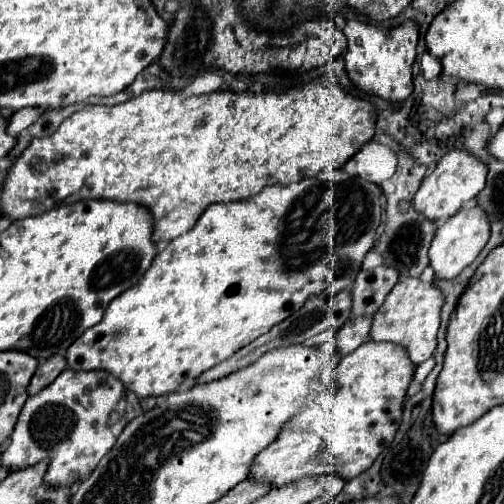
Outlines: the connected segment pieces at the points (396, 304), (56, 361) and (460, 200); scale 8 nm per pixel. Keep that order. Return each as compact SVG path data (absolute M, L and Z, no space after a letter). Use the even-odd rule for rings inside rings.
M419 278L401 280L387 296L385 304L377 310L371 326L371 340L395 342L407 348L413 364L421 364L431 358L437 346L437 330L441 324L441 308L445 304L443 292L435 282L421 282Z
M55 354L55 356L47 358L47 360L37 368L37 372L33 374L31 384L29 384L29 394L33 396L33 394L37 394L39 390L47 388L65 368L67 368L67 362L65 362L63 356Z
M451 150L447 156L443 156L437 164L437 168L427 174L421 182L419 192L415 194L415 208L421 210L427 218L433 222L441 224L449 220L453 214L459 214L459 210L467 206L477 204L477 195L485 188L485 178L487 178L487 164L481 162L477 156L473 156L467 150Z

